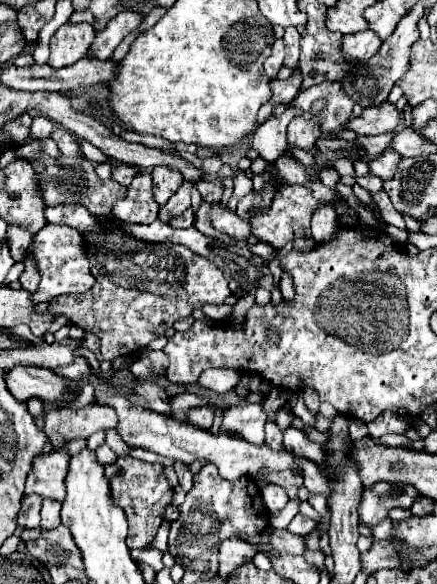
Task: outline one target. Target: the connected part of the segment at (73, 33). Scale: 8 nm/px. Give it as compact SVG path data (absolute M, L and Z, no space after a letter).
M65 23L61 29L57 29L57 33L51 39L49 65L61 69L77 63L79 59L85 57L85 49L89 49L93 37L95 31L89 23L79 23L79 25Z

